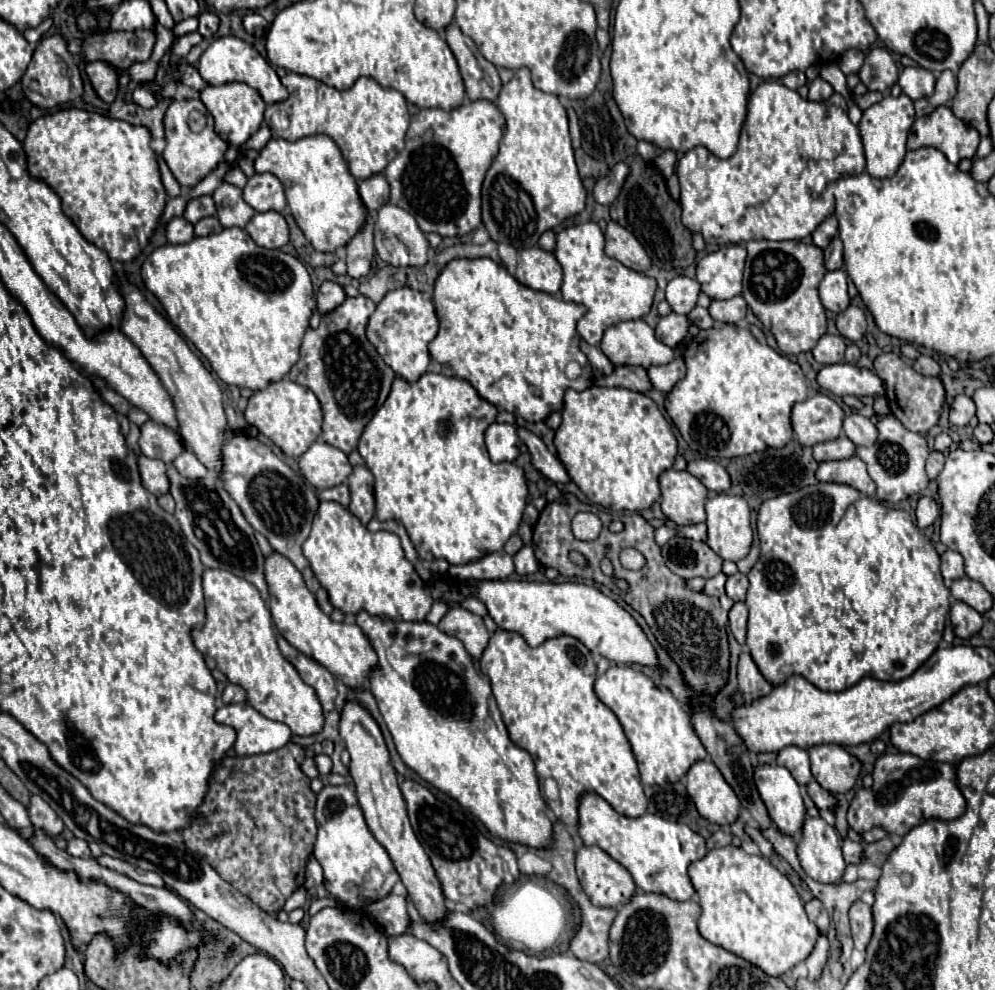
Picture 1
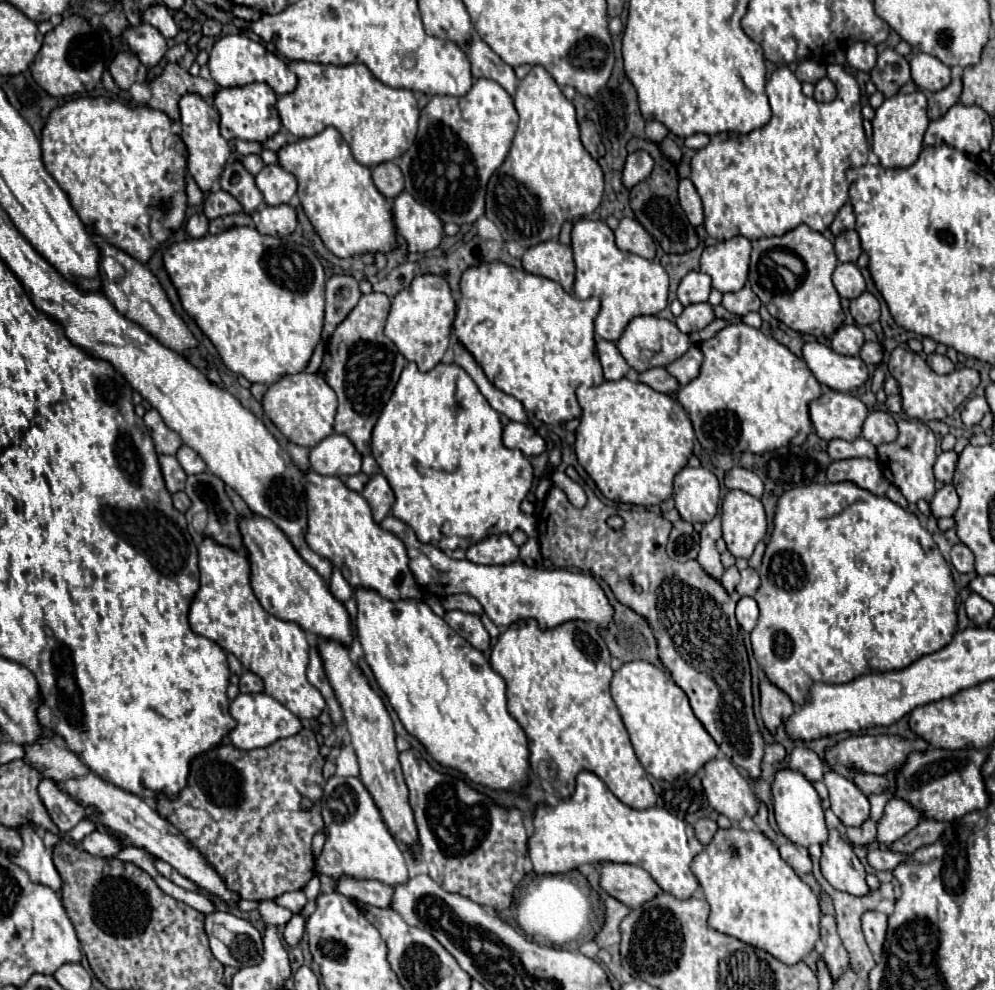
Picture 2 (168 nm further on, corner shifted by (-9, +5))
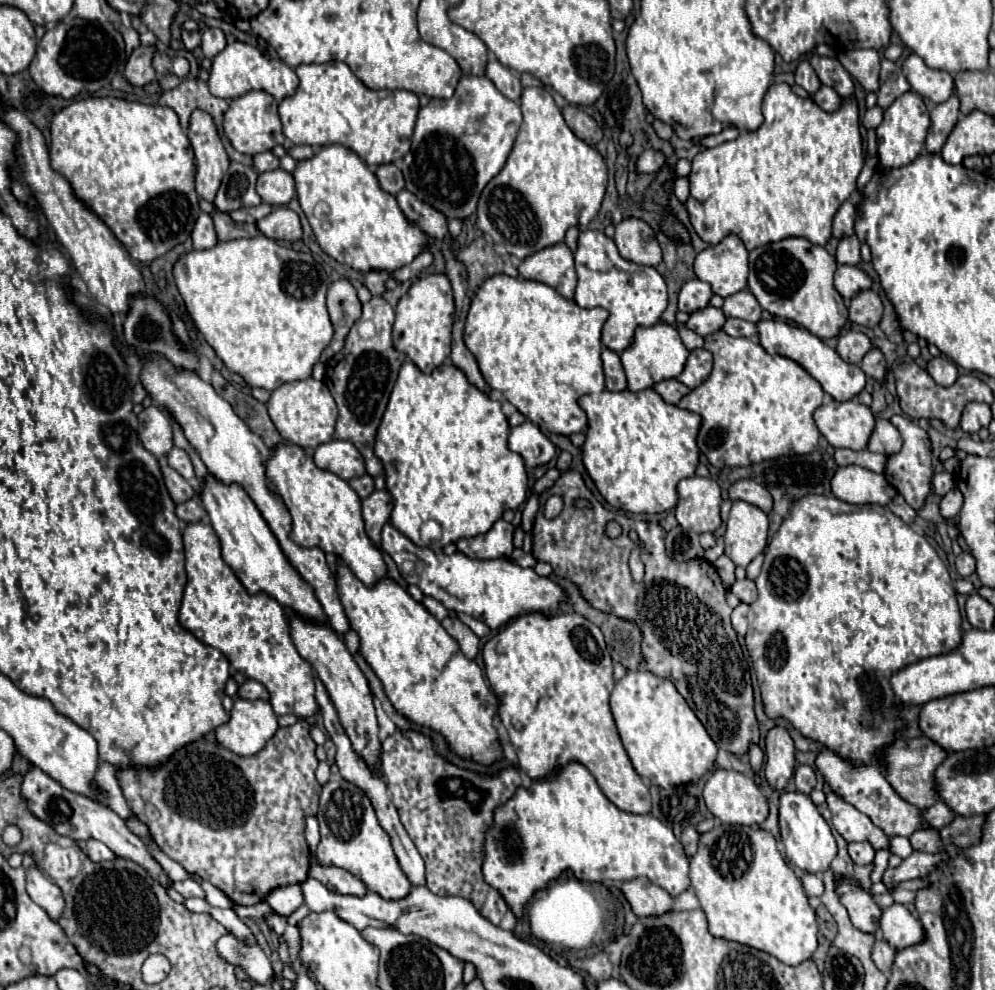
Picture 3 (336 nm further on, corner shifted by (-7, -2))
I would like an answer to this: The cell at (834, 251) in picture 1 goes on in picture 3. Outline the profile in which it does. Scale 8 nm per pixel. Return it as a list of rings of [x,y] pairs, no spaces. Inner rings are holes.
[[[856,236],[842,238],[836,250],[836,262],[838,264],[858,264],[860,262],[860,242]]]

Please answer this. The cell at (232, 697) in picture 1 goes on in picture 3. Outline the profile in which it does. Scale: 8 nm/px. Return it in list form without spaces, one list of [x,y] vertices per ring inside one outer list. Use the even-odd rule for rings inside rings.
[[[246,680],[240,686],[238,696],[246,698],[246,700],[268,700],[268,690],[260,682],[256,682],[256,680]]]

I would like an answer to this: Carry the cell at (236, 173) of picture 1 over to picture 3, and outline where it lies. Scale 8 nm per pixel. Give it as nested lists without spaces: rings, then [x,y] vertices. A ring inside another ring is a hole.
[[[260,152],[252,156],[252,166],[256,172],[266,172],[266,170],[276,170],[278,168],[278,158],[272,152]]]

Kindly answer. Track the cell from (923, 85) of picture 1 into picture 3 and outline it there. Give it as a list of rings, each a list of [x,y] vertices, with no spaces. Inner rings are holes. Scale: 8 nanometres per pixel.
[[[910,54],[904,60],[902,72],[914,92],[918,92],[924,98],[930,98],[936,104],[948,100],[948,96],[954,90],[954,78],[948,72],[928,68],[924,60],[916,54]]]

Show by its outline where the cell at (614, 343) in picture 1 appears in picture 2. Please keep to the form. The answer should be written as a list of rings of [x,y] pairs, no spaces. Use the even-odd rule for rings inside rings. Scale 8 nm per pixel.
[[[636,317],[636,319],[632,319],[616,345],[618,345],[618,351],[622,353],[622,357],[626,359],[626,363],[636,373],[642,373],[642,371],[652,369],[652,367],[666,367],[666,365],[670,365],[670,361],[676,361],[692,347],[688,335],[684,335],[676,327],[676,323],[672,323],[668,319],[660,319],[660,317]]]

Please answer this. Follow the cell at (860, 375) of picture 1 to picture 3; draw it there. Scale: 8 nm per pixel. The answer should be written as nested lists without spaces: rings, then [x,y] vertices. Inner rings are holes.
[[[728,318],[722,330],[728,336],[754,336],[754,334],[758,334],[760,344],[766,348],[766,352],[780,354],[780,356],[786,356],[786,358],[798,362],[814,380],[820,382],[820,386],[824,388],[824,392],[828,392],[838,402],[852,400],[866,386],[866,376],[860,370],[860,366],[844,362],[838,356],[836,350],[832,350],[830,346],[826,346],[820,338],[816,338],[814,334],[810,334],[804,328],[796,328],[796,326],[784,324],[780,320],[760,320],[758,324],[750,324],[750,322],[740,320],[740,318]]]

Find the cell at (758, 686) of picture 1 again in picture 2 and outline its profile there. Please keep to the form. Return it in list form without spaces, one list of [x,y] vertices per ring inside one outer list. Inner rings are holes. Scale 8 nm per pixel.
[[[766,677],[760,683],[760,695],[762,695],[760,713],[762,713],[764,725],[770,733],[774,733],[794,713],[794,703],[788,699],[786,693],[774,687]]]

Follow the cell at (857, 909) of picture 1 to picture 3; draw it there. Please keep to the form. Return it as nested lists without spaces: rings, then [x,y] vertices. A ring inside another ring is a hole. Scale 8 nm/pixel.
[[[884,938],[876,940],[874,946],[872,946],[872,960],[874,960],[874,964],[876,964],[884,974],[888,974],[888,968],[892,966],[892,956],[894,956],[894,952],[896,952],[896,950],[894,950]]]

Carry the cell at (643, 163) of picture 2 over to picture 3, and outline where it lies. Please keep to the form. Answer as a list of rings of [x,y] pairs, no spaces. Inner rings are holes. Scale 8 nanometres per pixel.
[[[644,150],[636,160],[636,174],[654,174],[664,164],[664,154],[656,150]]]

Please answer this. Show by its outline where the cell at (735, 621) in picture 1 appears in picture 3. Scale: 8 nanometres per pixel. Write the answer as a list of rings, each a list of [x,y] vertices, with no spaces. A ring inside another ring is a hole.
[[[738,604],[732,612],[732,626],[740,636],[746,634],[746,628],[748,628],[748,610],[750,610],[748,604]]]

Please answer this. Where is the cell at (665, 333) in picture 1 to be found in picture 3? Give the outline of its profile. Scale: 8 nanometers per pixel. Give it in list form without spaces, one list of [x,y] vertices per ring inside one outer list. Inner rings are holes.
[[[706,306],[706,308],[690,314],[690,320],[686,322],[686,328],[690,328],[692,332],[696,332],[700,336],[708,336],[712,332],[718,332],[722,328],[724,320],[726,320],[726,316],[722,314],[720,308]]]

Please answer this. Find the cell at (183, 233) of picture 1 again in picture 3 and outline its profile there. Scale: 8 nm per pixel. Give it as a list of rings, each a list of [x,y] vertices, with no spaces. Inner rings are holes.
[[[202,212],[202,214],[198,216],[198,220],[196,220],[196,224],[194,224],[194,230],[192,230],[192,242],[194,242],[194,248],[196,248],[196,250],[212,248],[212,244],[218,242],[210,214],[204,214],[204,212]]]

